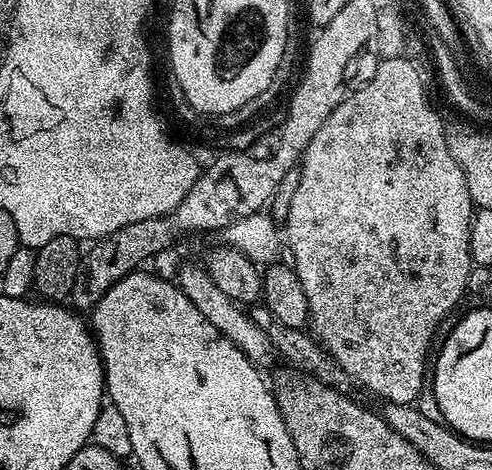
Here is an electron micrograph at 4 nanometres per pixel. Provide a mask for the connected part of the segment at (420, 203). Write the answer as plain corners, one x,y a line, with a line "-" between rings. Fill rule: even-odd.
387,57
384,63
371,75
371,80
360,91
348,94
329,113
325,125
313,133
313,141
305,149
303,158
297,167
299,180
295,183
295,192
291,195
291,204
287,207
287,231
285,227
285,243
291,246
293,269
301,281
301,289
305,289
307,314
314,338
320,347
328,352
352,384
364,387
371,395
383,399
384,404
414,404
419,390
423,387
423,374
429,371
429,355
431,338
439,327
439,322
458,305
467,291
467,278
473,272
471,254
469,253
469,229
473,204
469,197
469,185
465,185
465,173
461,173
461,165
453,161
453,153
447,148
447,128
445,119
431,108
427,100
427,91
423,88
423,79
419,71
407,60
407,57

